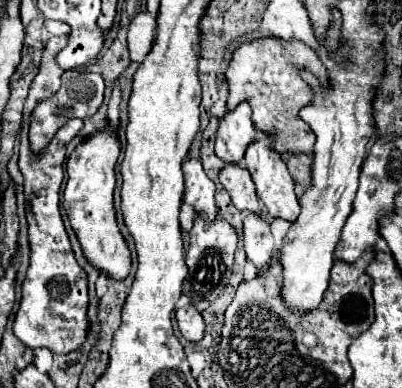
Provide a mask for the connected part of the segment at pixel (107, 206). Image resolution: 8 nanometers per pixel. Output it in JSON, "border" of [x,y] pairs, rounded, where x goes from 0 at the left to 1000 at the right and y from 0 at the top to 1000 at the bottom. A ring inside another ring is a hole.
{"border":[[[264,320],[214,361],[204,361],[169,407],[164,443],[169,474],[159,490],[159,536],[169,567],[204,629],[209,660],[249,701],[264,701],[274,716],[303,722],[323,701],[328,655],[299,598],[289,541],[284,541],[284,485],[289,485],[289,418],[299,402],[294,330]]]}

